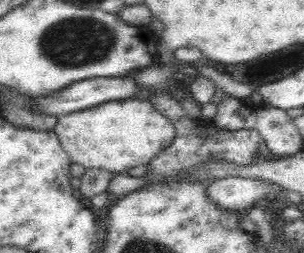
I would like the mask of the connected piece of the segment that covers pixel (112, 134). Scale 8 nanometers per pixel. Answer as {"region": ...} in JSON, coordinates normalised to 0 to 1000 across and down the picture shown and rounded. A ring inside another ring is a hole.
{"region":[[[464,383],[365,395],[201,455],[174,514],[207,593],[234,621],[234,640],[283,668],[326,664],[375,684],[411,684],[424,664],[484,648],[484,632],[563,569],[576,542],[563,482]]]}

